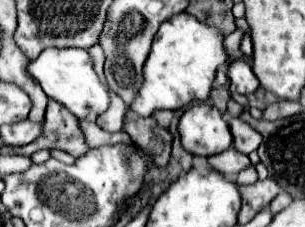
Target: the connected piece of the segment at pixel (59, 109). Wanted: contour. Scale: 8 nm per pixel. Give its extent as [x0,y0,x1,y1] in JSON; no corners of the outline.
[16,100,89,158]

